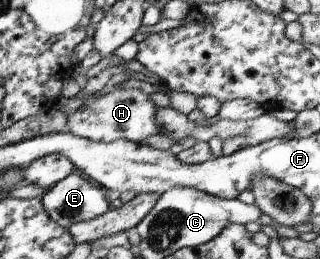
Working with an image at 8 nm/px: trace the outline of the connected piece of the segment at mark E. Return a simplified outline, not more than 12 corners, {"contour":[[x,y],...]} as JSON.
{"contour":[[75,170],[40,196],[64,229],[110,207],[100,188]]}

